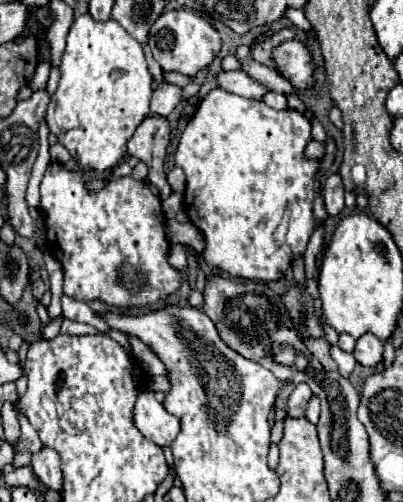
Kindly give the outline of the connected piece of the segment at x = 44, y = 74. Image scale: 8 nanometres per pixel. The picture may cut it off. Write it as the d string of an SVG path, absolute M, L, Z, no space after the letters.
M39 63L39 65L37 65L37 71L35 71L35 77L33 77L33 81L29 83L29 87L31 87L33 91L47 87L49 71L51 71L51 65L49 65L49 63Z

